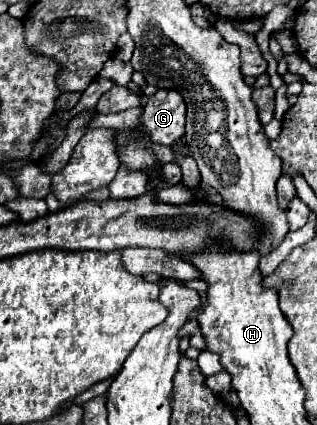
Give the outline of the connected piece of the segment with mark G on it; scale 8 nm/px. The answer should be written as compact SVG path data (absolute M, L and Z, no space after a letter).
M157 90L149 96L141 114L141 128L151 142L175 146L185 132L185 104L175 90Z

